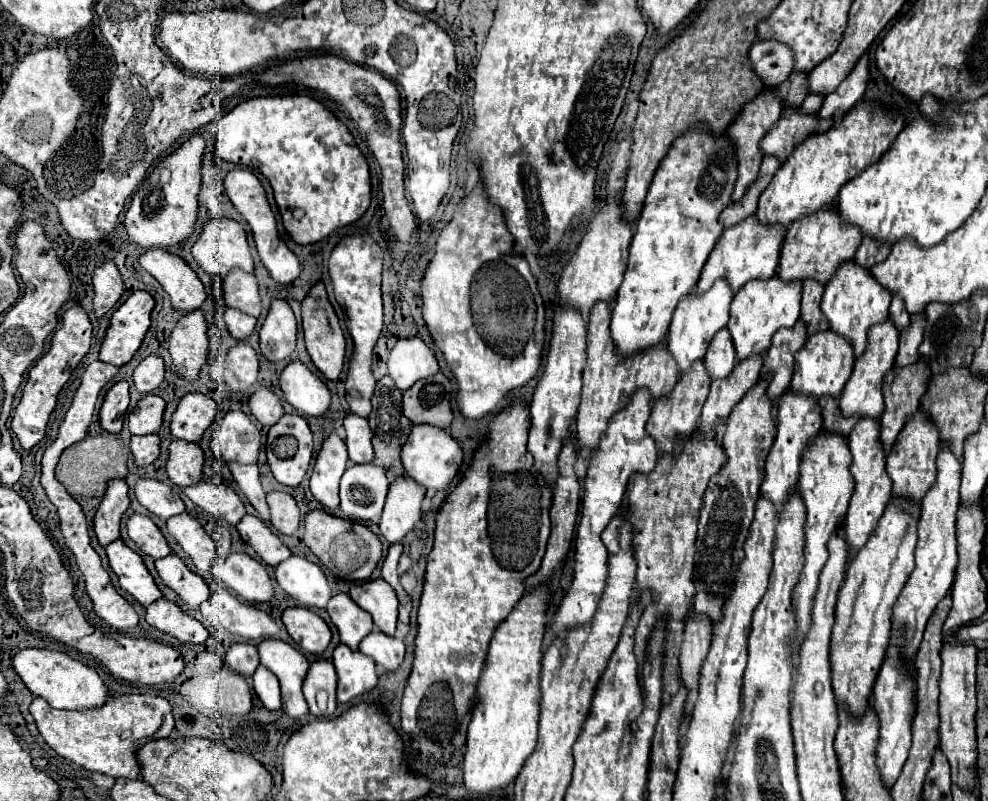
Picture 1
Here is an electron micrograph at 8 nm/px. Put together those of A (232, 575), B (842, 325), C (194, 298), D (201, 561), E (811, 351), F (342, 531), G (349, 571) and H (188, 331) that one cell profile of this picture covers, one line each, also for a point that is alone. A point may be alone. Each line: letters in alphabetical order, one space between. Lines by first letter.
A
B
C
D
E
F G
H

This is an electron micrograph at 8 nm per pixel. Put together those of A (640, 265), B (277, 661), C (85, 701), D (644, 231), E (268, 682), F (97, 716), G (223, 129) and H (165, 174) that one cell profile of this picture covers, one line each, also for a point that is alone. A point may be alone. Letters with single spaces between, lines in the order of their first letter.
A D
B
C
E
F
G
H

